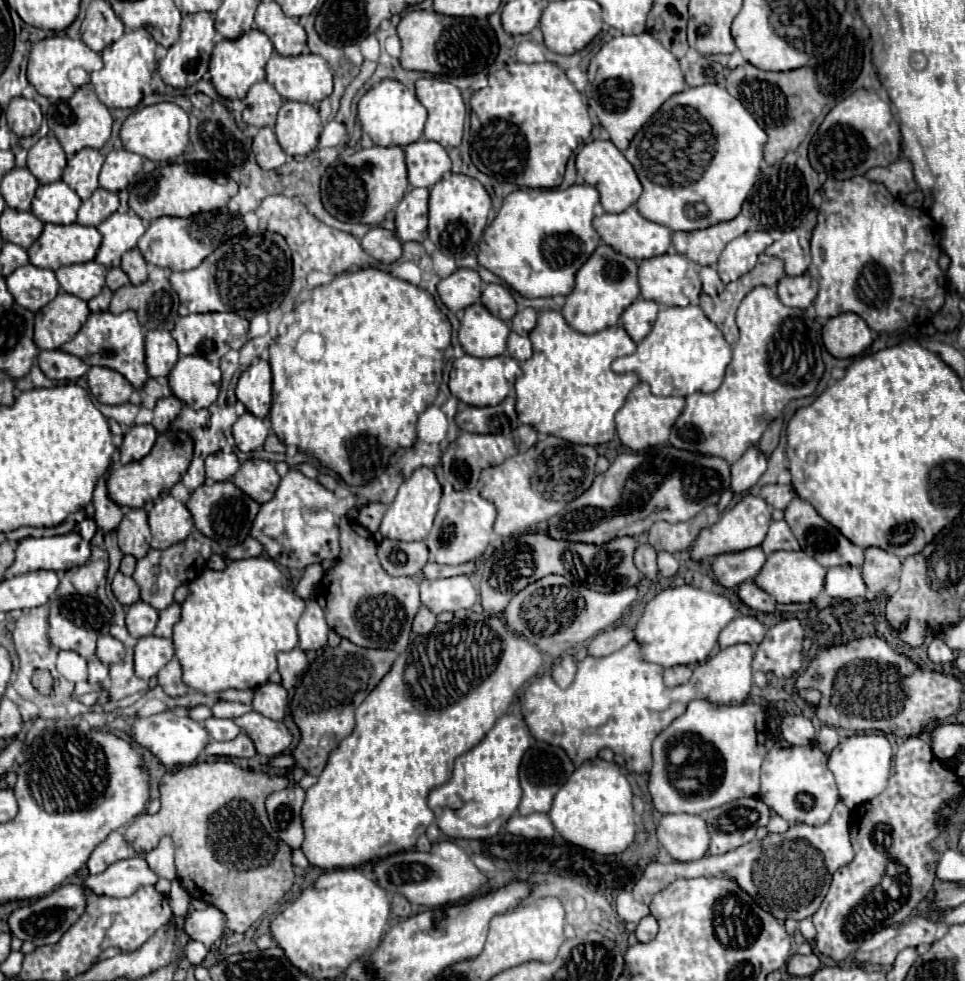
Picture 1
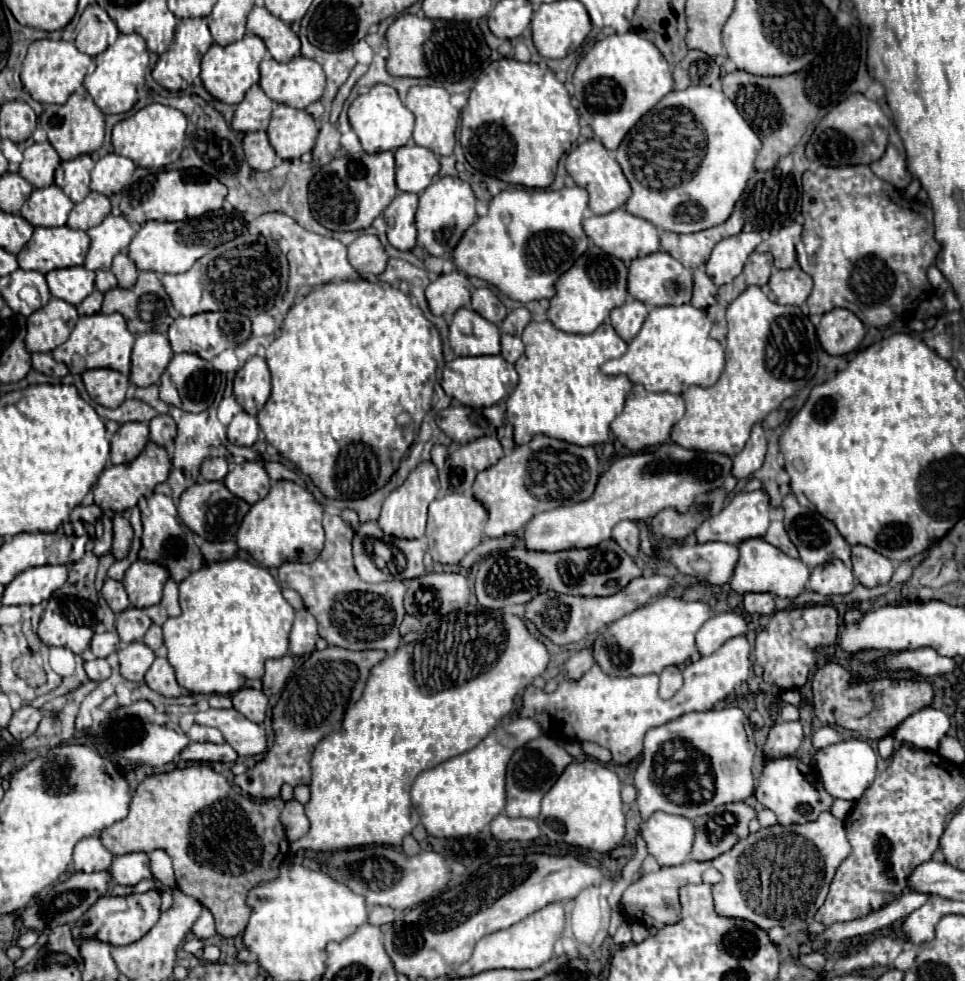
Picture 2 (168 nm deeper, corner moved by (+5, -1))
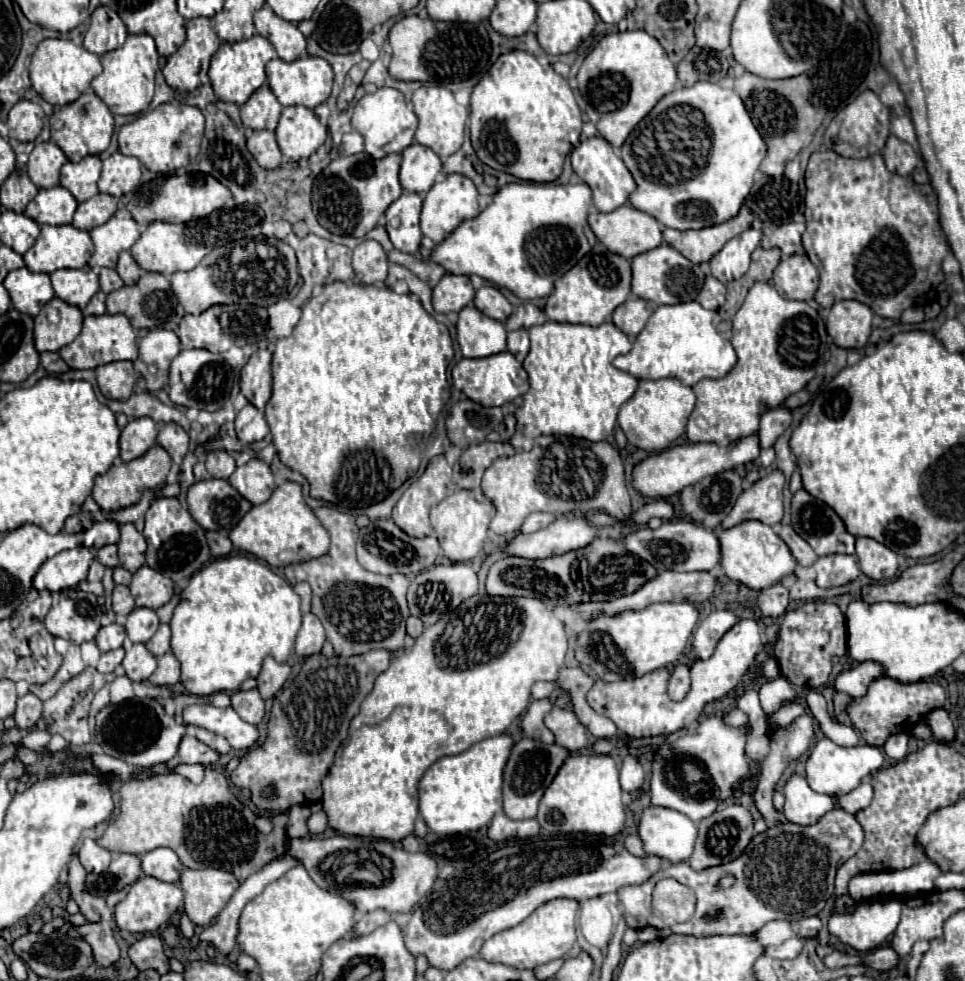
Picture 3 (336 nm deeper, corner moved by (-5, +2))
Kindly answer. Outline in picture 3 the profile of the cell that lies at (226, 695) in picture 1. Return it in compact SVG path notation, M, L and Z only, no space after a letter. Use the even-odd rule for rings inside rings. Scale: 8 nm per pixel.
M166 652L158 658L158 668L148 678L154 686L174 686L180 680L180 662L172 652Z

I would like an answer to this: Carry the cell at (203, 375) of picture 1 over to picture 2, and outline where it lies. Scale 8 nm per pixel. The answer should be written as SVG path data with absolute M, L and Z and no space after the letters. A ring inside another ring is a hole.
M180 353L172 357L166 373L178 391L184 411L200 413L214 403L220 375L208 361L192 353Z

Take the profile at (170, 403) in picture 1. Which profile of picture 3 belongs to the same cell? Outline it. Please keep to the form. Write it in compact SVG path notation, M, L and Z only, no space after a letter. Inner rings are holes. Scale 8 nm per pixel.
M166 424L158 432L158 444L172 456L174 464L182 464L188 452L188 434L178 424Z

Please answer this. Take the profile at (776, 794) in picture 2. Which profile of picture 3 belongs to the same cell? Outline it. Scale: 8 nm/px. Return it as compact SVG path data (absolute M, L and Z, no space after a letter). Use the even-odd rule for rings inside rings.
M792 774L784 786L784 816L788 822L798 826L816 824L826 812L834 808L834 798L828 794L814 792L806 778Z

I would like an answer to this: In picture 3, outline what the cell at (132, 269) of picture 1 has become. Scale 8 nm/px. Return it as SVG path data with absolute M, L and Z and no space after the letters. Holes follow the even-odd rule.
M122 252L122 254L120 254L120 260L118 260L118 268L116 268L116 272L120 274L120 278L124 280L126 286L136 284L138 278L142 276L142 268L134 262L134 258L130 256L130 252Z

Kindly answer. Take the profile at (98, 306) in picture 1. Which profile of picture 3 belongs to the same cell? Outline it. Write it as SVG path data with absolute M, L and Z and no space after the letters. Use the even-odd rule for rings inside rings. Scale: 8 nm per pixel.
M96 292L96 294L92 296L92 300L90 300L90 304L82 310L82 314L84 314L84 316L90 316L90 314L102 316L102 314L106 314L104 300L106 300L106 294L104 294L104 292Z

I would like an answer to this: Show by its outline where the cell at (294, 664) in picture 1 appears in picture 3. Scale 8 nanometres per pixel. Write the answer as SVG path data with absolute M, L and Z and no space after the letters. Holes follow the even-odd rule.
M266 658L264 664L262 664L262 672L258 674L256 682L258 682L258 692L264 700L268 698L274 698L276 692L284 686L284 682L288 680L290 676L290 666L288 664L280 664L276 662L274 658Z

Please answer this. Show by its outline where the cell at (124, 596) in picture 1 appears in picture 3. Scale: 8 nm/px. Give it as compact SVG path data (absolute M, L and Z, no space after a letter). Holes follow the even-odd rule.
M116 586L114 594L112 594L112 608L116 614L124 614L128 616L134 610L134 598L128 590L128 586Z

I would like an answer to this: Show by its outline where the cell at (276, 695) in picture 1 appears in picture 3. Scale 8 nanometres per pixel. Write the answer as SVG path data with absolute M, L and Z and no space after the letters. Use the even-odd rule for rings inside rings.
M248 690L248 692L232 692L230 694L232 700L232 708L238 712L238 716L242 720L246 720L248 724L260 724L264 718L264 700L260 698L258 690Z

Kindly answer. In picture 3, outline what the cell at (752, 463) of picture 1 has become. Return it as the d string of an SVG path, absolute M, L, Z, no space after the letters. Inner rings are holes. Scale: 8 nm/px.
M778 406L772 410L766 410L760 418L760 446L770 448L778 440L778 436L792 424L792 410L786 406Z

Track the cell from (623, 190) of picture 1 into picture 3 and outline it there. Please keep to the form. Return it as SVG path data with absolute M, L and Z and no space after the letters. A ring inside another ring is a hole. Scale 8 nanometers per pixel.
M594 136L580 142L580 146L572 150L570 162L572 162L574 172L592 188L592 202L600 212L612 212L620 208L622 204L626 204L628 196L636 188L634 178L630 176L630 170L622 164L622 158L614 154L612 146L602 136Z

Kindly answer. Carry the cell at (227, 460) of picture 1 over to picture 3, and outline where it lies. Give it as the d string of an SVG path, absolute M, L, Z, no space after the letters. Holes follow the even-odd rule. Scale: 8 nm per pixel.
M216 450L206 454L206 470L212 478L228 478L236 468L234 458L226 450Z

